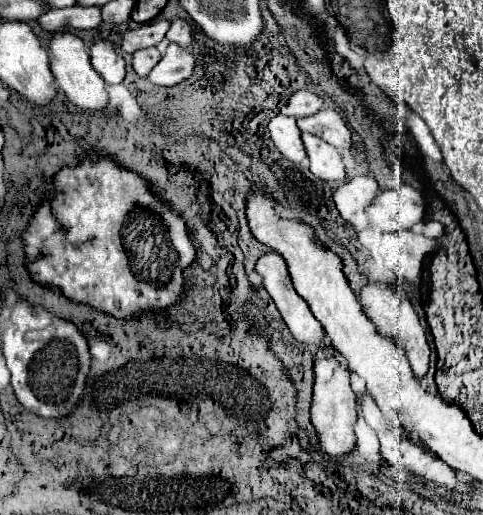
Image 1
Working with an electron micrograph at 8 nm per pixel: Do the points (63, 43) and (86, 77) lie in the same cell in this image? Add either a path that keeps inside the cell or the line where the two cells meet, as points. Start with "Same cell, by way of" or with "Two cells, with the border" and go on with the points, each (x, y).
Same cell, by way of (75, 61)

